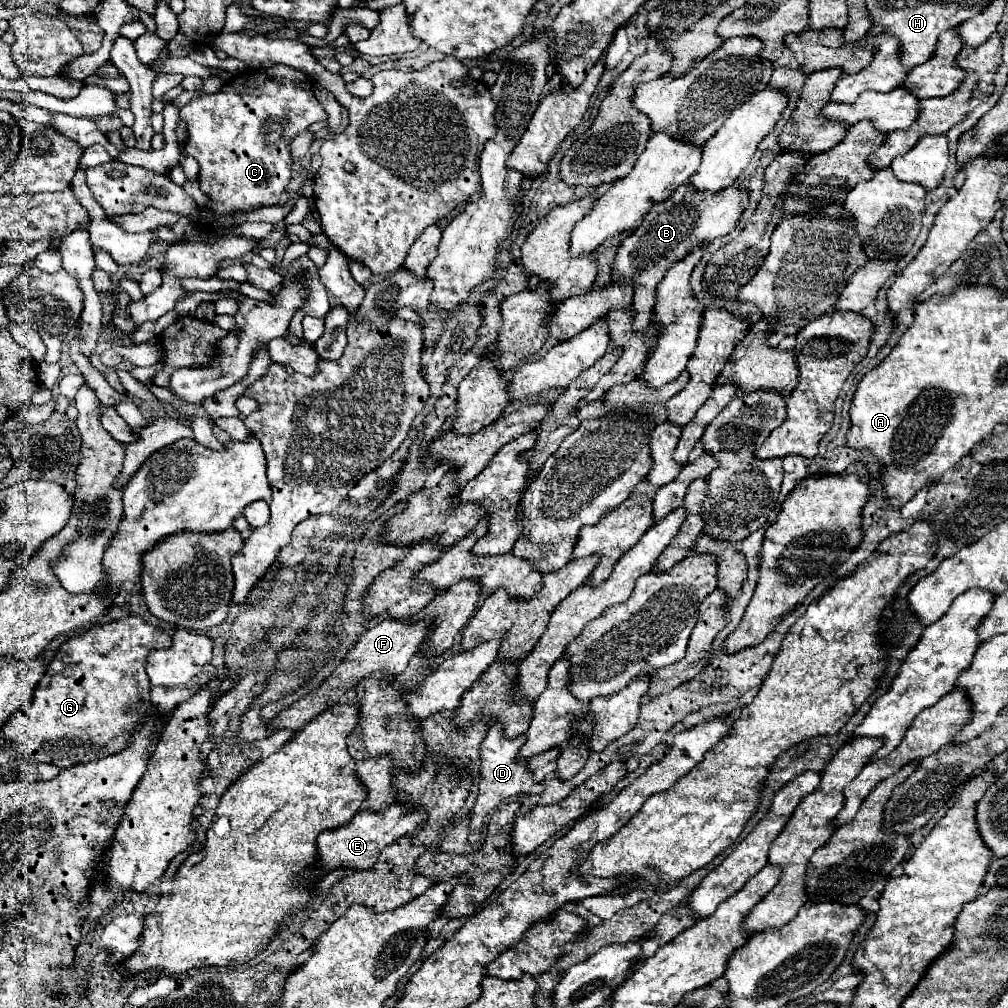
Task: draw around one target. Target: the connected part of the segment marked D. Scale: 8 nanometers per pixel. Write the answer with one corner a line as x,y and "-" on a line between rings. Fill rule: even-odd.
494,722
488,730
488,736
482,742
482,766
480,766
480,784
478,784
478,798
472,808
472,818
470,818
470,842
478,842
484,826
484,818
488,816
490,810
500,806
504,800
518,796
518,794
540,794
544,782
534,782
532,770
526,766
526,760
520,760
520,746
526,742
526,736
516,736
516,738
506,738
502,732
502,724

